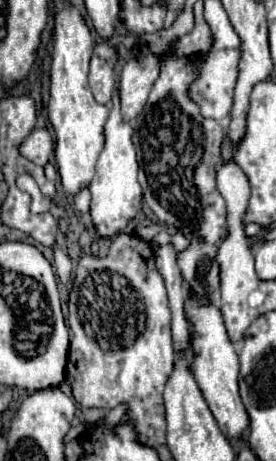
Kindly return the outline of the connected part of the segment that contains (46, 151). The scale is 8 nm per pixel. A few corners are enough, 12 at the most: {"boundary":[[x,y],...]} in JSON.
{"boundary":[[33,129],[21,155],[43,167],[53,153],[47,129]]}

